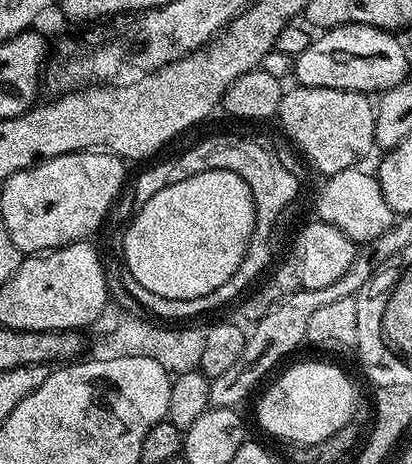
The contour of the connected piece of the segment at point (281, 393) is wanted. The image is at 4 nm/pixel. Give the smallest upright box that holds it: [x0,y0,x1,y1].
[257,361,358,446]

